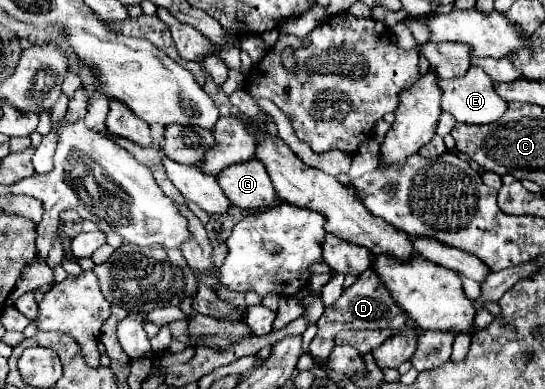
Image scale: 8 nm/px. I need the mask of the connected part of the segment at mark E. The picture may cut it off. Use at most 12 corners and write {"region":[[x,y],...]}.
{"region":[[480,67],[438,79],[442,111],[458,123],[494,123],[508,109]]}

